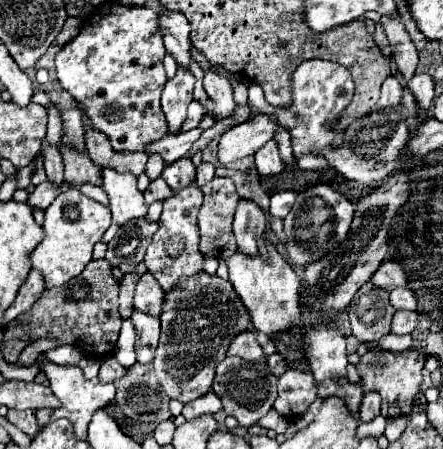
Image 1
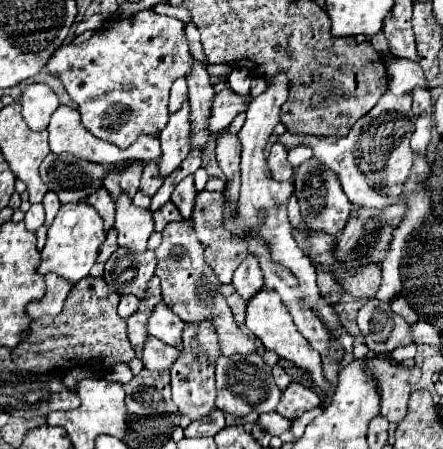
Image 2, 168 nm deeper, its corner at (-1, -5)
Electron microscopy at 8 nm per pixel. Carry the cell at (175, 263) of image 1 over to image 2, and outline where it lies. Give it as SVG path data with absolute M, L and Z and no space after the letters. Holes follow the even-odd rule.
M193 219L167 223L167 227L163 229L163 241L155 249L155 255L157 255L155 275L161 279L161 295L175 315L191 323L211 319L217 327L223 355L237 355L237 353L249 355L257 351L253 339L249 339L243 333L243 329L235 323L233 313L219 291L219 279L211 271L211 267L203 261L203 247L193 233Z

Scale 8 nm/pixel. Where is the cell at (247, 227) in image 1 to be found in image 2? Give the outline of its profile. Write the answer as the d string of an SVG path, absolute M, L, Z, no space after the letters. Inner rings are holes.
M249 253L245 261L241 261L241 265L235 269L233 287L245 301L263 287L263 273L259 267L259 259L255 255Z

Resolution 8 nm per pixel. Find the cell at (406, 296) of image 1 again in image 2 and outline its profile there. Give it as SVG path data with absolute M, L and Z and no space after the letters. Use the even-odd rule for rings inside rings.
M399 295L399 297L395 297L395 299L391 301L391 309L393 309L393 313L401 315L407 323L415 323L415 321L419 319L417 313L413 311L413 307L407 303L407 299L405 299L403 295Z

